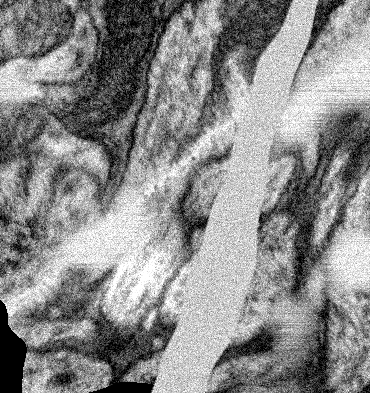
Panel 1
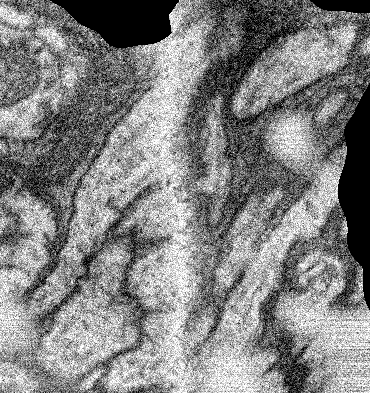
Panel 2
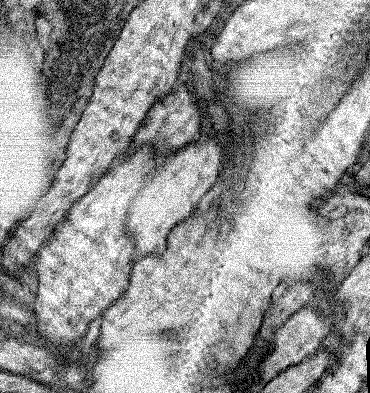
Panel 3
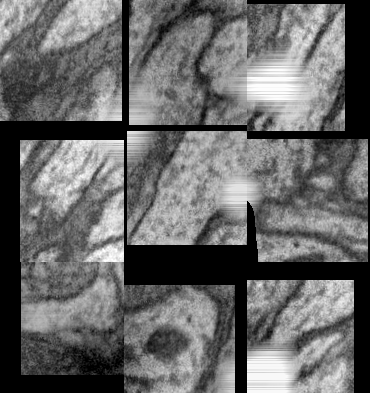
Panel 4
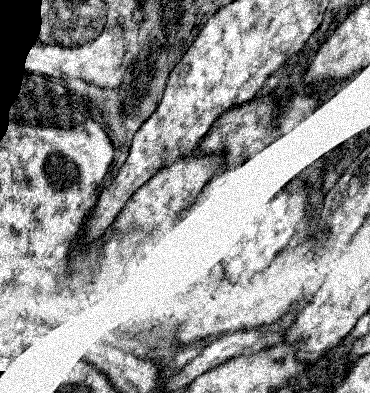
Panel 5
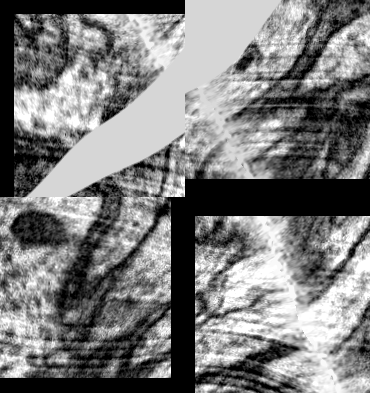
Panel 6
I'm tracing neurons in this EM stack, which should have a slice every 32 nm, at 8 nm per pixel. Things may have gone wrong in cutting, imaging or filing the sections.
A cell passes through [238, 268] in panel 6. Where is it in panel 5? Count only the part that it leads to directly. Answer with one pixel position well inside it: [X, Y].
[262, 232]

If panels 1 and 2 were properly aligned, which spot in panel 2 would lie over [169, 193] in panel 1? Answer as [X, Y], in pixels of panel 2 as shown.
[101, 281]

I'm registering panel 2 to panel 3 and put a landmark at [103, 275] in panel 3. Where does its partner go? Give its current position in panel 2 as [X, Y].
[118, 322]

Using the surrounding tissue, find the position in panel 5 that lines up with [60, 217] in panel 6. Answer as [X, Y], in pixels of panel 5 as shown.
[82, 163]

